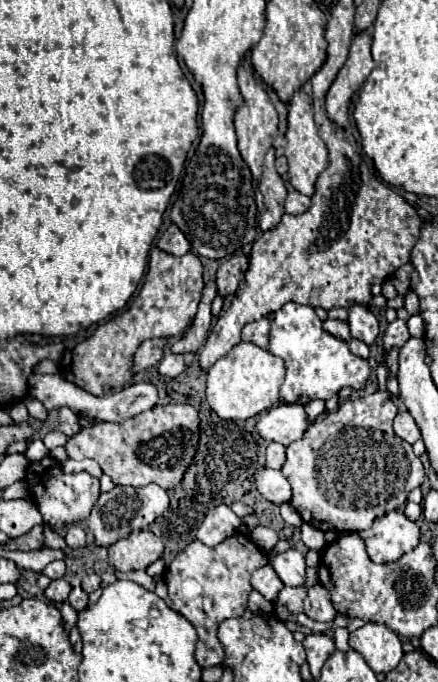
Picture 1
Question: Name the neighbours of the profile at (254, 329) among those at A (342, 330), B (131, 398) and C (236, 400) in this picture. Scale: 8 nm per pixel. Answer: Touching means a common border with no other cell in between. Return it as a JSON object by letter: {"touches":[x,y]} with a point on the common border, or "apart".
{"A":"apart","B":"apart","C":{"touches":[254,343]}}

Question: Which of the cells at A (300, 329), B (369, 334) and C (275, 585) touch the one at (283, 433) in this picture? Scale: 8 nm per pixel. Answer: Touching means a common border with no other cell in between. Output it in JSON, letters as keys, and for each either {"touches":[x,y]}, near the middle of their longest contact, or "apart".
{"A":{"touches":[291,403]},"B":"apart","C":"apart"}

